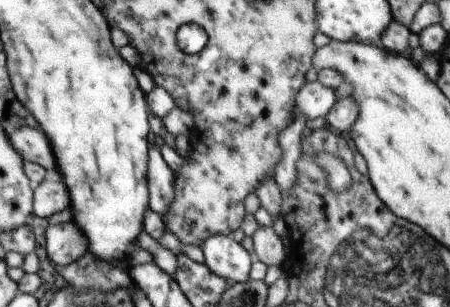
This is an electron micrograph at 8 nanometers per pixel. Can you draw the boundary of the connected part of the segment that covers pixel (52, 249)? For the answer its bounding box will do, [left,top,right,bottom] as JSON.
[45,222,89,268]

